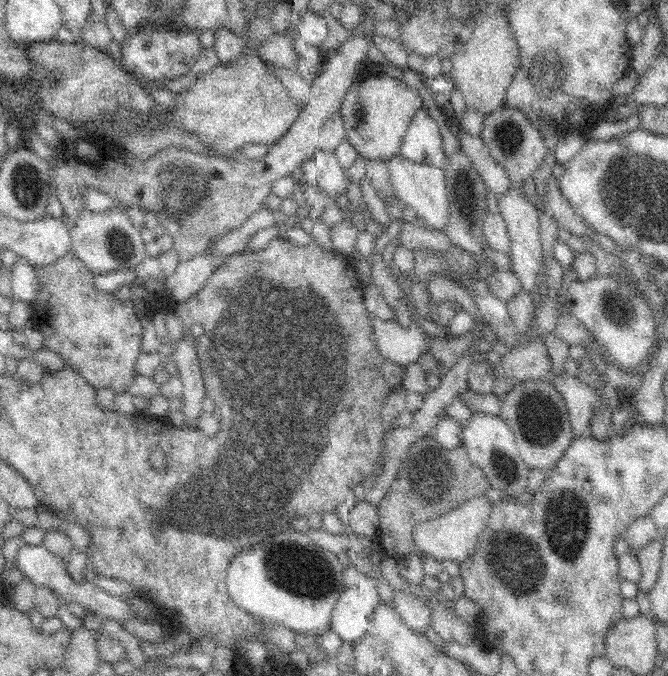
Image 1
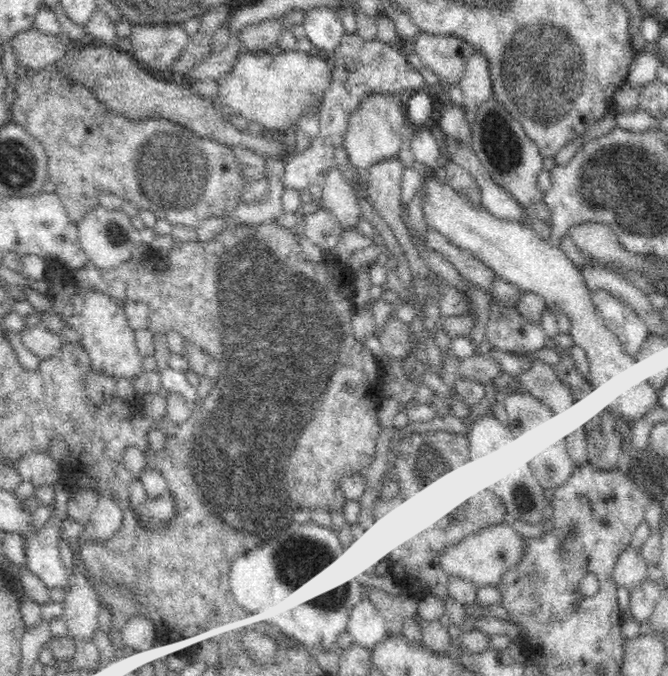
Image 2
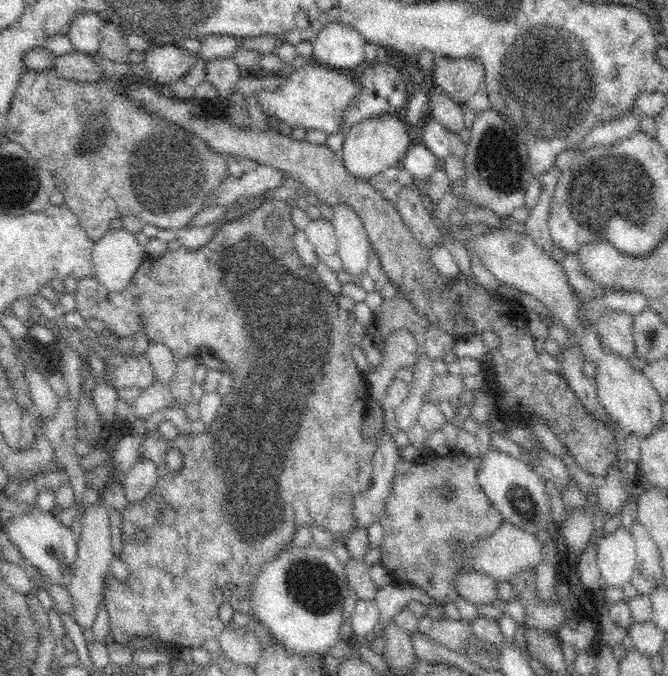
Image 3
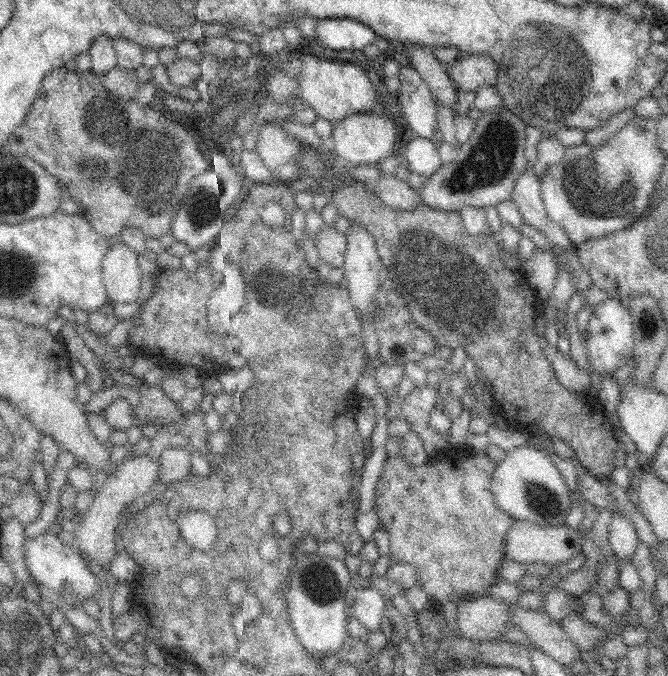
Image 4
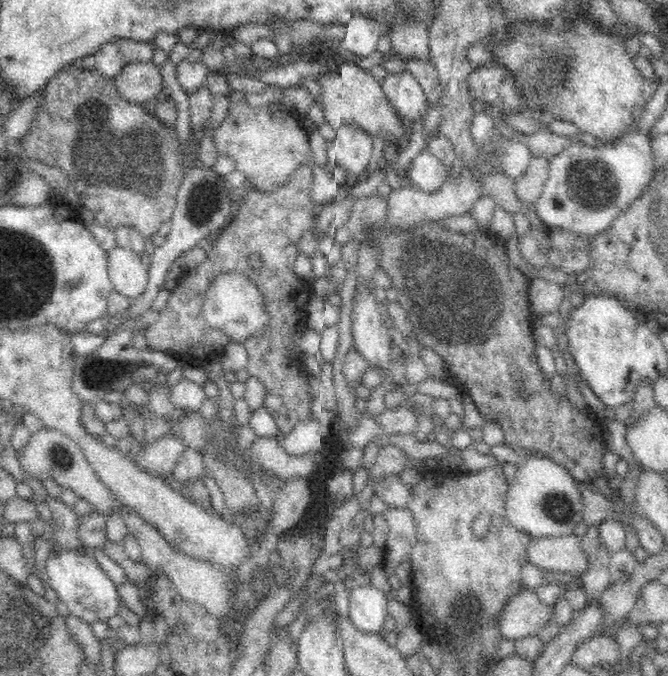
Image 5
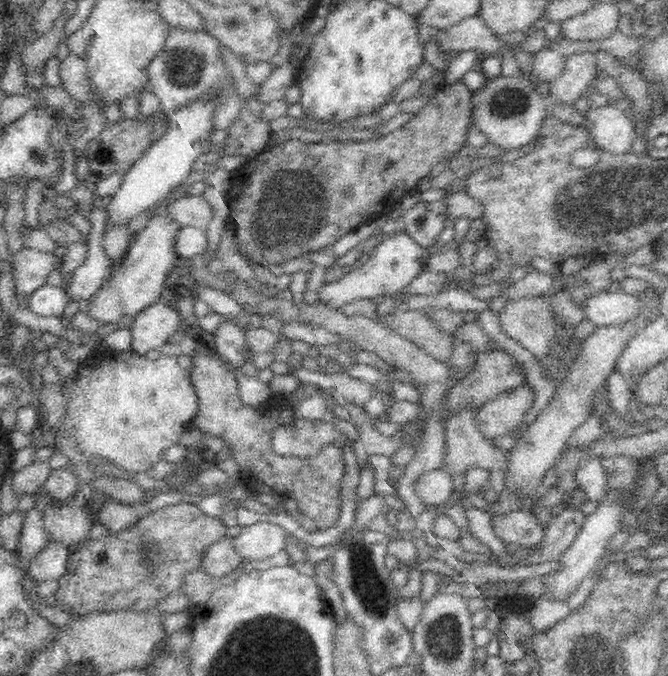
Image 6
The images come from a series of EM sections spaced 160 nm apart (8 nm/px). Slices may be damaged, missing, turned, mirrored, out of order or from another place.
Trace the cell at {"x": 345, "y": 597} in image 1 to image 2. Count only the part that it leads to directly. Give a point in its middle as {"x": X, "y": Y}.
{"x": 366, "y": 626}

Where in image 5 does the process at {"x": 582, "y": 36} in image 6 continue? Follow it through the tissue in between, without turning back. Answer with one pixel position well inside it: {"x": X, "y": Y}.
{"x": 656, "y": 605}

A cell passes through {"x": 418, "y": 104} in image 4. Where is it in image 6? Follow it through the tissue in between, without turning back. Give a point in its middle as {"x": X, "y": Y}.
{"x": 95, "y": 270}

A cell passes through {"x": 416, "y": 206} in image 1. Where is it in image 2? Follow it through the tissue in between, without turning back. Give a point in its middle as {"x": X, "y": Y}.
{"x": 517, "y": 254}

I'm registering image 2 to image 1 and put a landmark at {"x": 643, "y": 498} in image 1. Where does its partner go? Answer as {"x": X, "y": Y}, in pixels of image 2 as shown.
{"x": 647, "y": 511}

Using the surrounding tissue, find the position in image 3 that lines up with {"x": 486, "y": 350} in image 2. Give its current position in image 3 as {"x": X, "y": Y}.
{"x": 482, "y": 360}

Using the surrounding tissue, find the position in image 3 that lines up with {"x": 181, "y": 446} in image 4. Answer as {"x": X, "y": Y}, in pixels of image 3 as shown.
{"x": 181, "y": 432}

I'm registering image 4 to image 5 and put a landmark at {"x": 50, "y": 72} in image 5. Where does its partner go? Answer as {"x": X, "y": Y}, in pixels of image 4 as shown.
{"x": 50, "y": 75}

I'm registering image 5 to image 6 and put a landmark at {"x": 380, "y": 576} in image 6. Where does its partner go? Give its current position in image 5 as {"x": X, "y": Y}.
{"x": 101, "y": 388}

